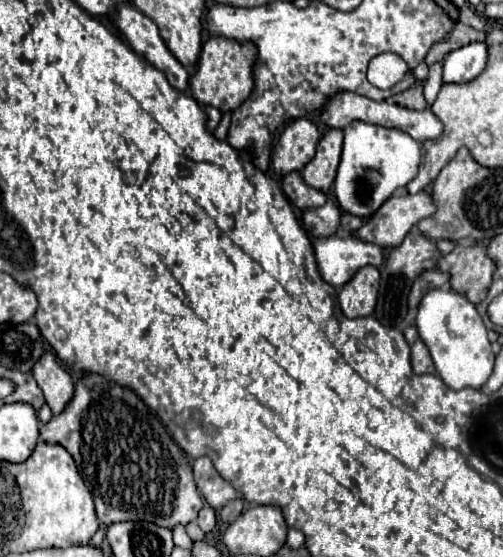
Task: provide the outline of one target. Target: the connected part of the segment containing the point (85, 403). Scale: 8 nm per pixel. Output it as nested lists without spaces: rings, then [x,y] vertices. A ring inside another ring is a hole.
[[[84,376],[76,384],[74,398],[66,406],[66,410],[58,416],[52,416],[52,420],[40,428],[40,436],[48,444],[60,444],[72,454],[80,476],[84,478],[88,488],[92,488],[96,514],[104,526],[116,522],[146,520],[172,530],[178,524],[186,526],[196,520],[202,508],[202,496],[196,490],[190,460],[176,446],[160,418],[132,390],[112,382],[108,384],[108,380],[102,376]]]

